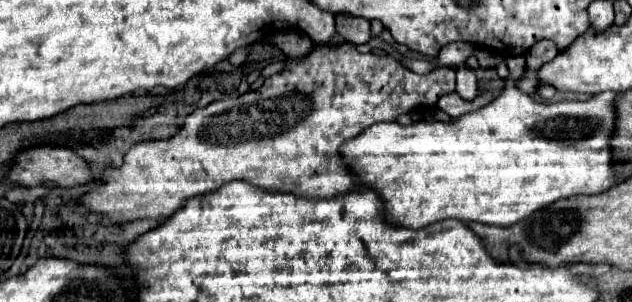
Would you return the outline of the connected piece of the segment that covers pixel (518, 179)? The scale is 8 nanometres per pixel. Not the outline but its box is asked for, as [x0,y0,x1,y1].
[340,80,616,230]

